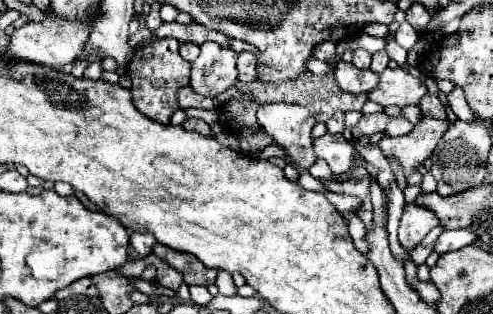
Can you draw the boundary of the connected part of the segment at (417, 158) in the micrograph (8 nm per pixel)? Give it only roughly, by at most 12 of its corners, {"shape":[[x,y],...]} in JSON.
{"shape":[[421,115],[407,137],[383,137],[379,147],[407,175],[431,157],[451,121]]}

